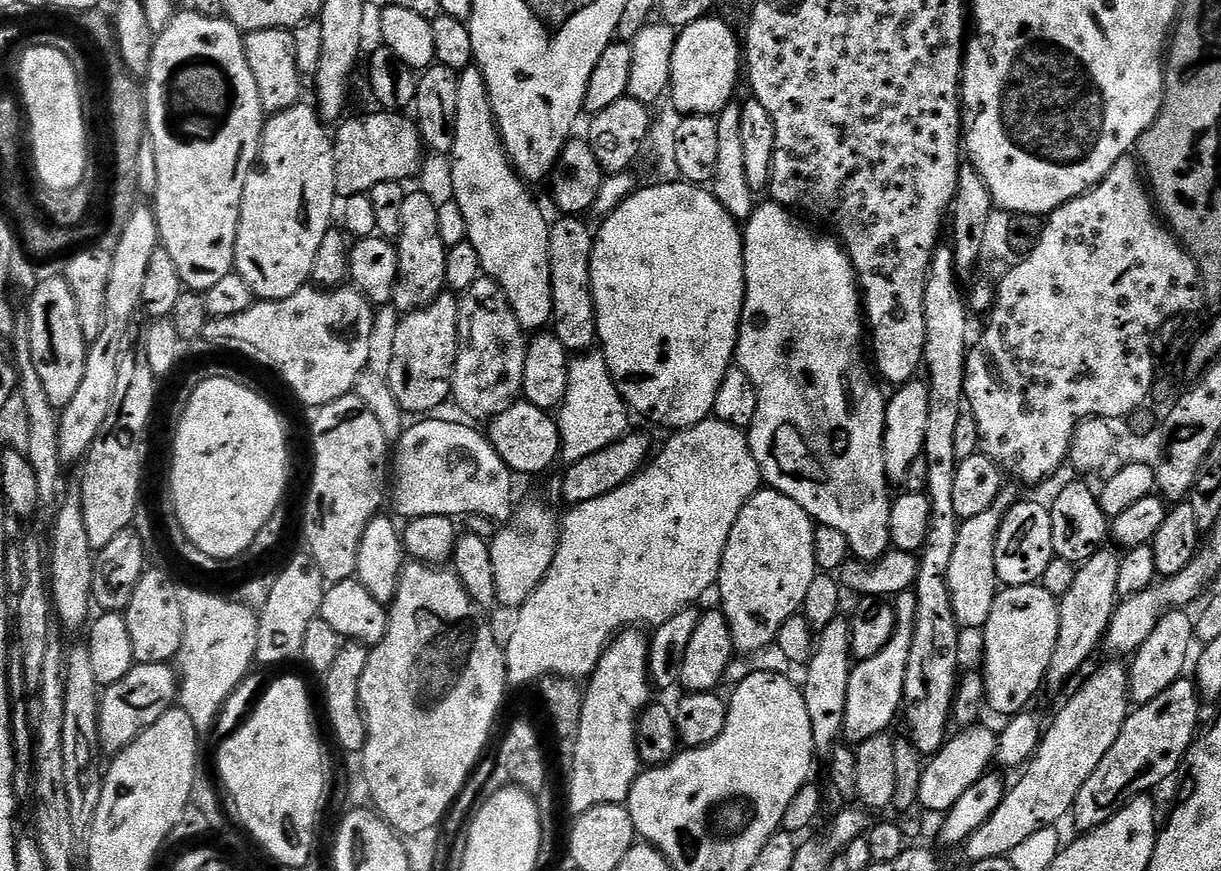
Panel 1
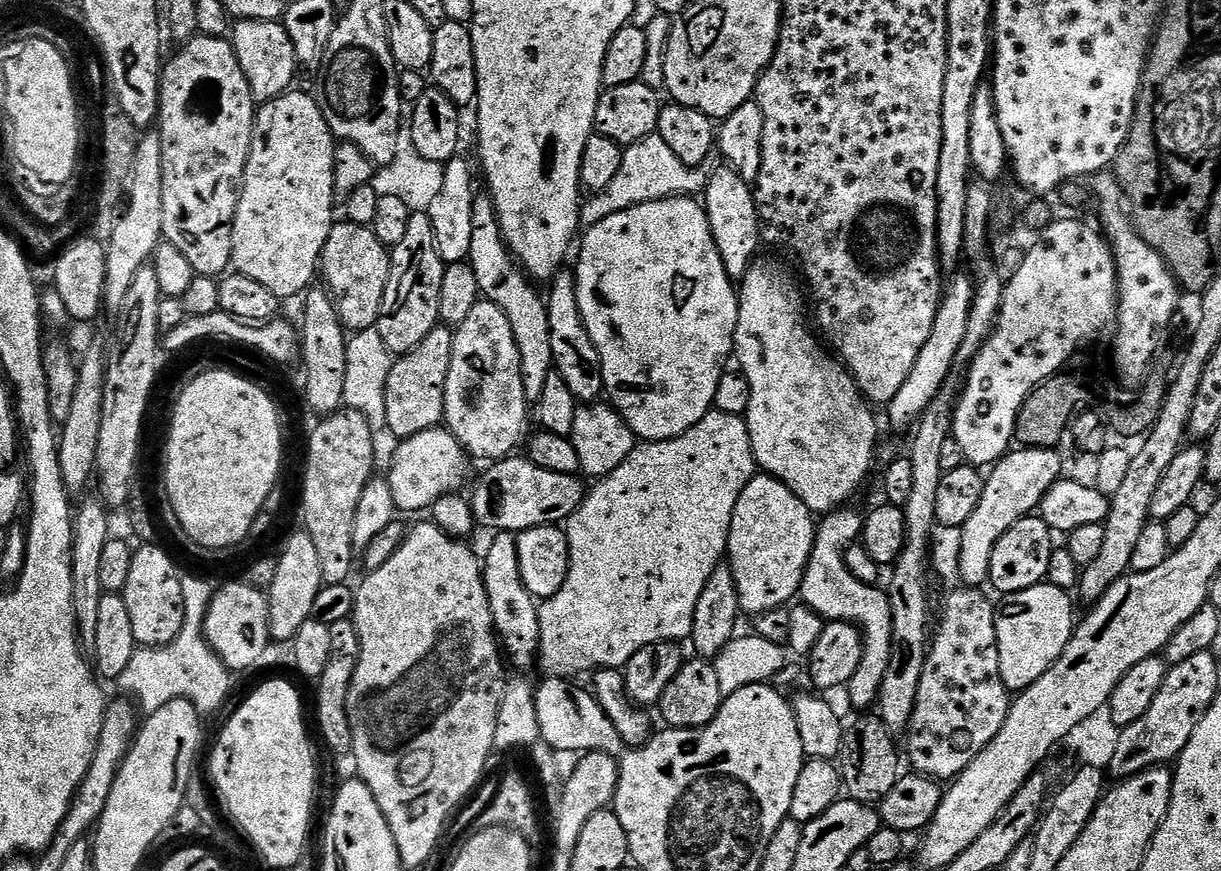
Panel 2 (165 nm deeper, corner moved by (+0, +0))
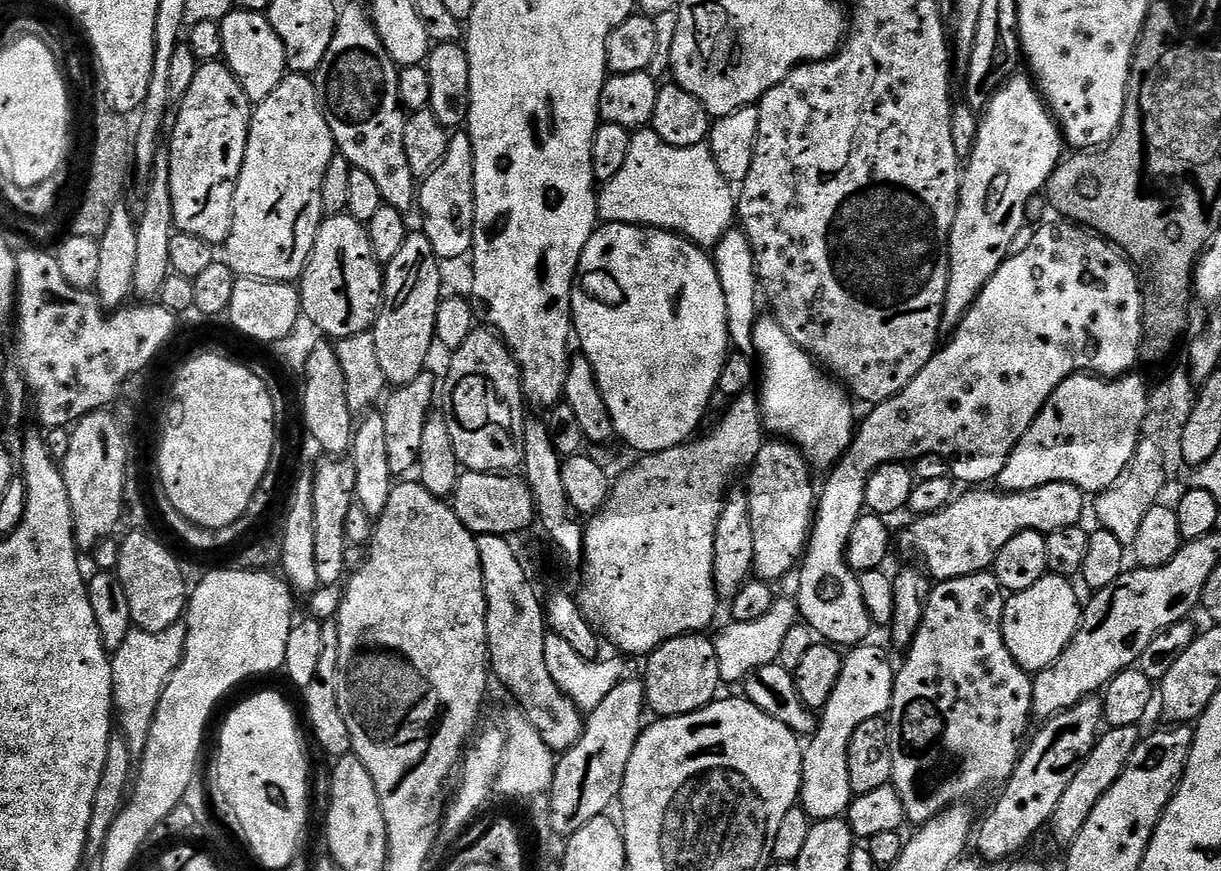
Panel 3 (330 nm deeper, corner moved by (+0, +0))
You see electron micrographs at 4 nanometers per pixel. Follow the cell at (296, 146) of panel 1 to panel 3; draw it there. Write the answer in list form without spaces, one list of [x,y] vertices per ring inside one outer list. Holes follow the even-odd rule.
[[[285,75],[278,90],[274,90],[274,94],[255,105],[252,125],[248,131],[246,154],[234,190],[232,229],[226,241],[226,262],[237,277],[299,281],[308,265],[318,230],[325,219],[322,178],[326,174],[326,166],[330,166],[332,157],[337,152],[332,131],[324,117],[324,109],[320,107],[320,100],[316,97],[315,83],[307,75]]]

